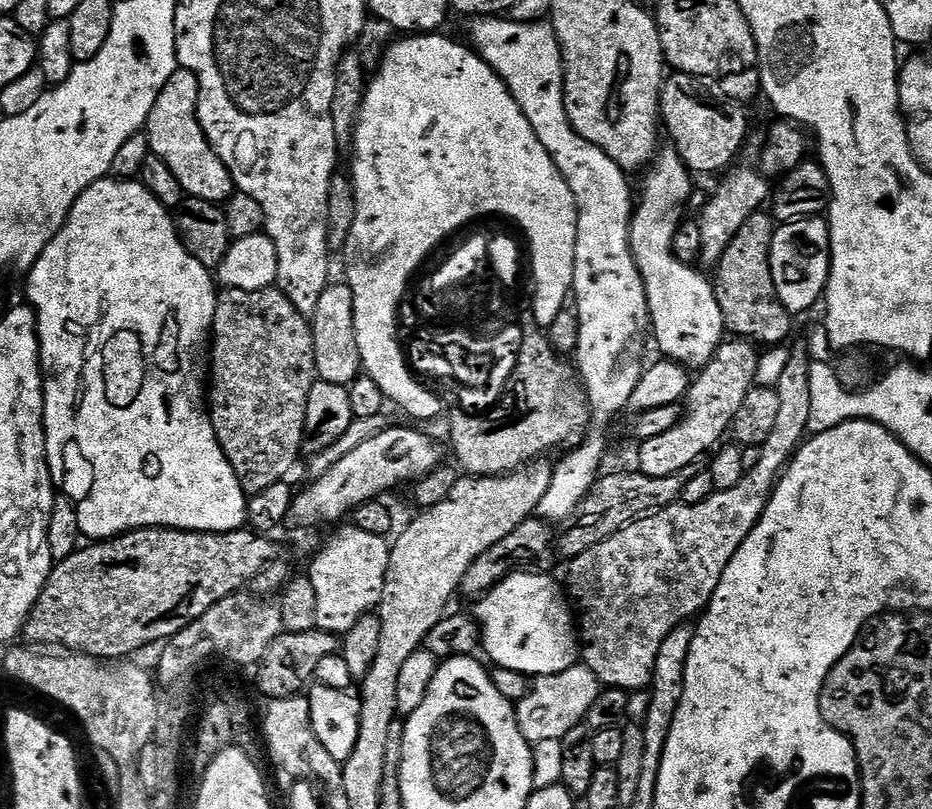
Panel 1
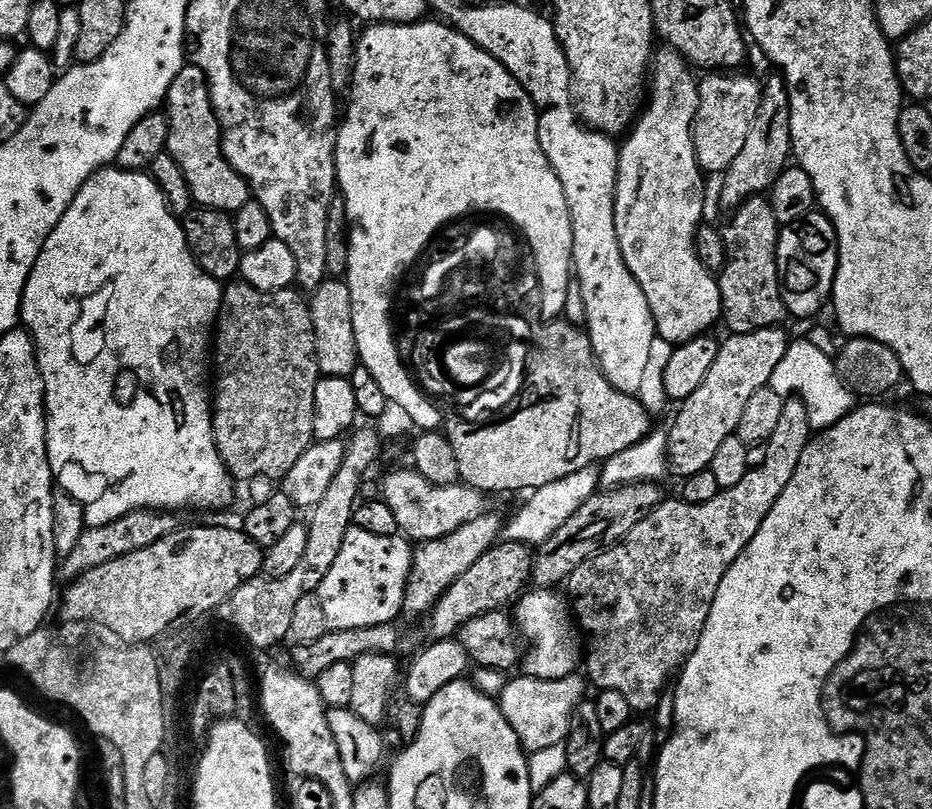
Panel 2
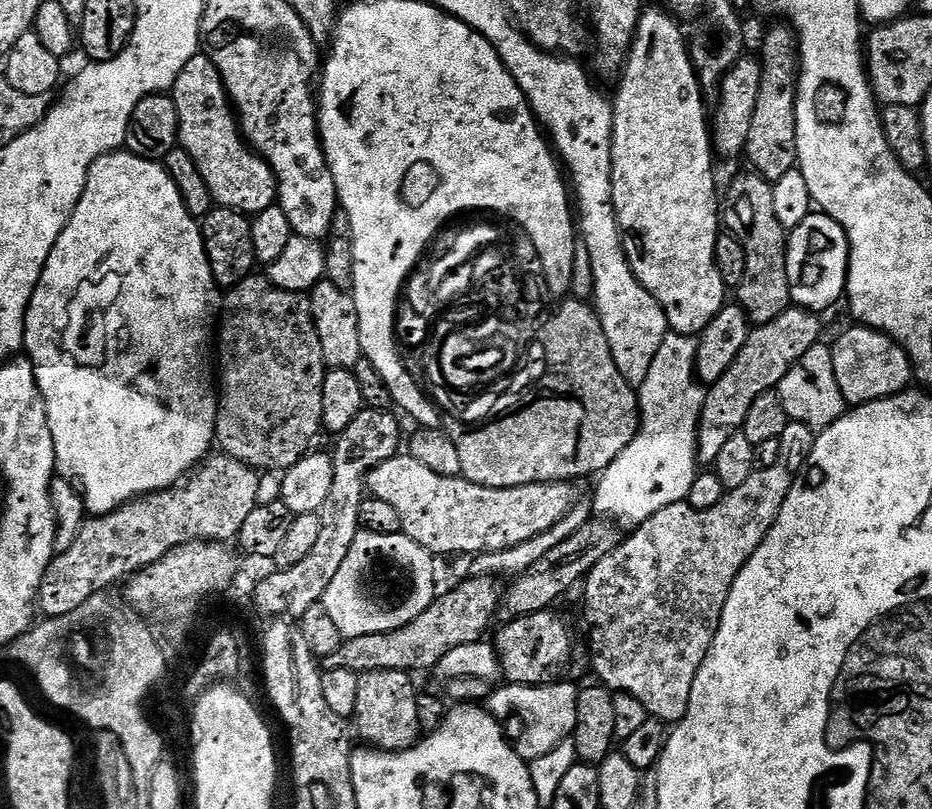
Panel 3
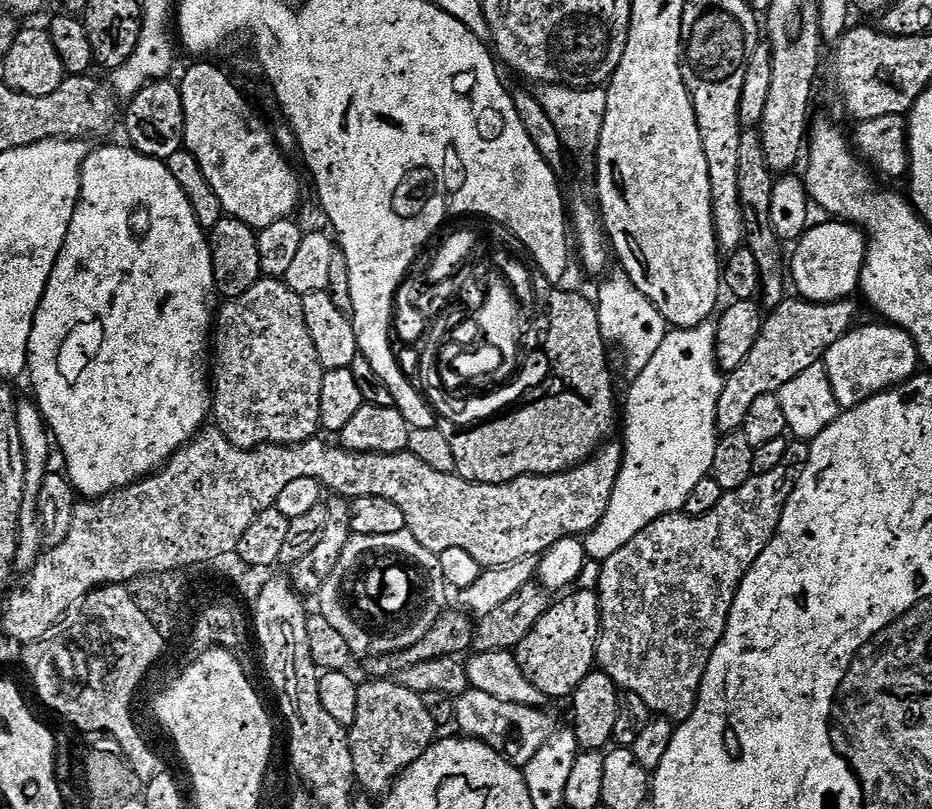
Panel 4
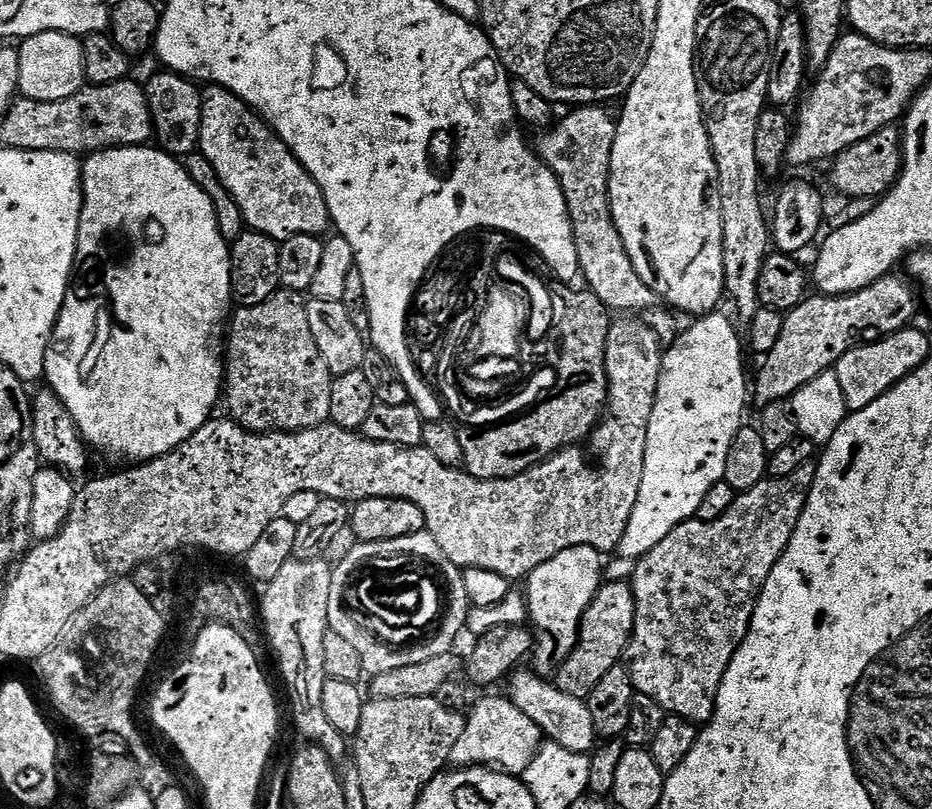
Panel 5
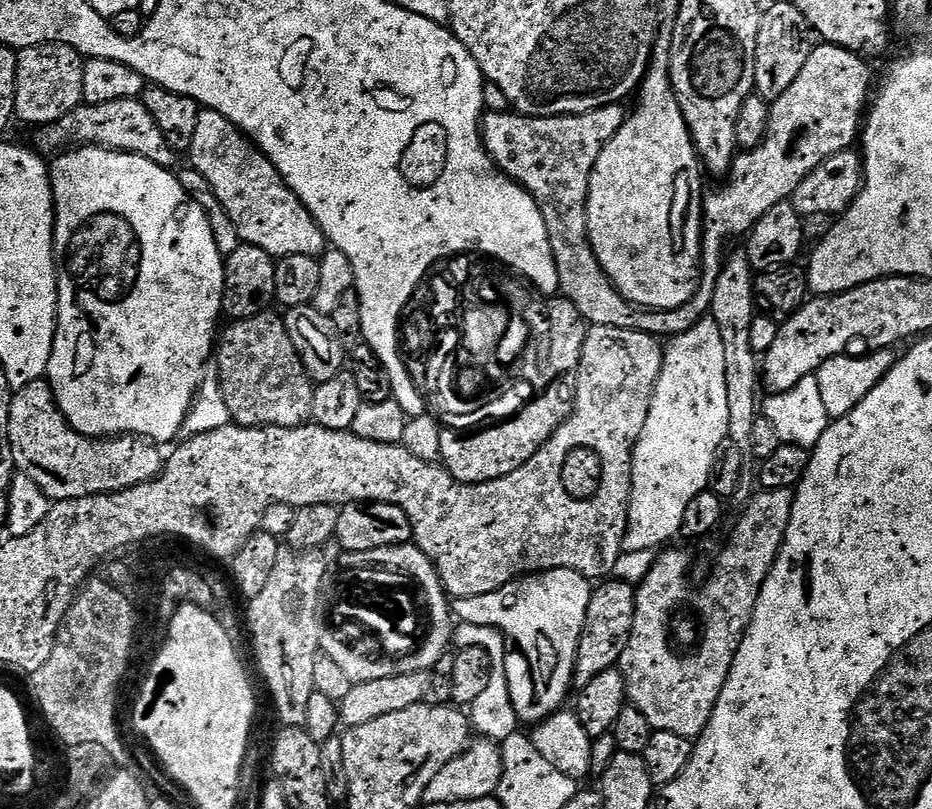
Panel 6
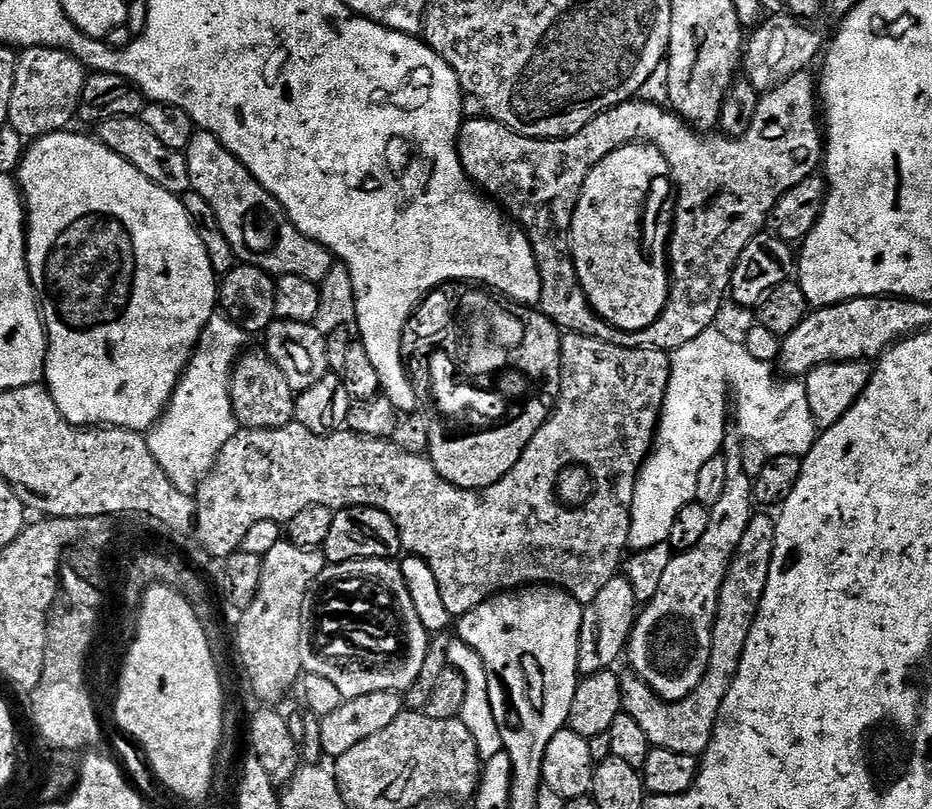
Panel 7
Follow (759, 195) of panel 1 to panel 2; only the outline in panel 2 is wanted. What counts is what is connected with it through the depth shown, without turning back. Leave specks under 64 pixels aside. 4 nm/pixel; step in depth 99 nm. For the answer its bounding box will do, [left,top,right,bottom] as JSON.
[720,74,792,210]

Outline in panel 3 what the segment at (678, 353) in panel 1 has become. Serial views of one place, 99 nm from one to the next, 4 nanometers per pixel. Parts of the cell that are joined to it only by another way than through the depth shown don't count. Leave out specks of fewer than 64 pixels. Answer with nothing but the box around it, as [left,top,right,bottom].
[612,6,726,338]

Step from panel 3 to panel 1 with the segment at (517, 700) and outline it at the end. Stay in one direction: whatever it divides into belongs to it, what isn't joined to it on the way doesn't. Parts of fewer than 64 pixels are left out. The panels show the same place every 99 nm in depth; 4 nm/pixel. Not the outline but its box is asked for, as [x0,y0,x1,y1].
[517,664,601,746]

